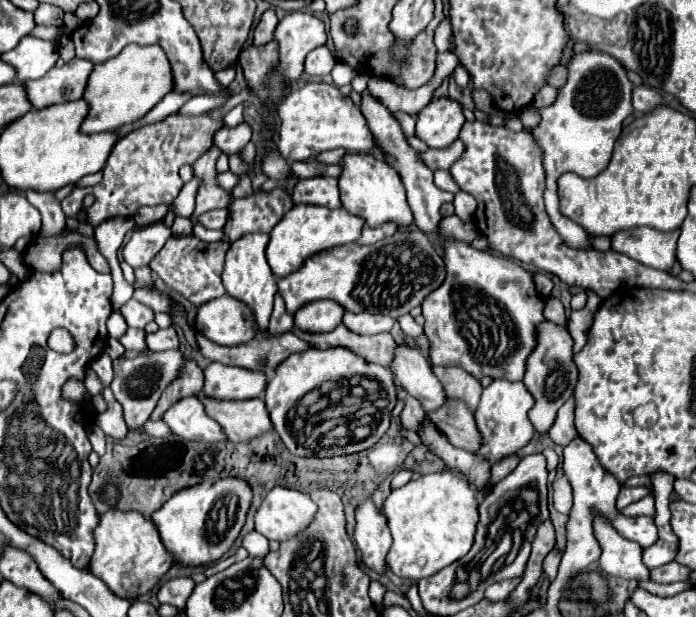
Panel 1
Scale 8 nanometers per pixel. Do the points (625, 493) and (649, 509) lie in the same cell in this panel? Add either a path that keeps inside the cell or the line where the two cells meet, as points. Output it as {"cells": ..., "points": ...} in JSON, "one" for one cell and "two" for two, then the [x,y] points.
{"cells":"two","points":[[621,511],[628,507],[628,505],[637,503],[640,499],[652,495]]}

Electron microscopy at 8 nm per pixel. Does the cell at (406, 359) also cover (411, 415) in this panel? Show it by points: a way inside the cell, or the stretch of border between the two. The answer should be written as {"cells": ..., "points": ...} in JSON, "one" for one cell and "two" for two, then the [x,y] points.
{"cells":"two","points":[[396,381],[410,395],[412,395],[413,398],[416,398],[417,402],[420,402],[422,404],[422,407],[424,408],[424,411],[427,414]]}

